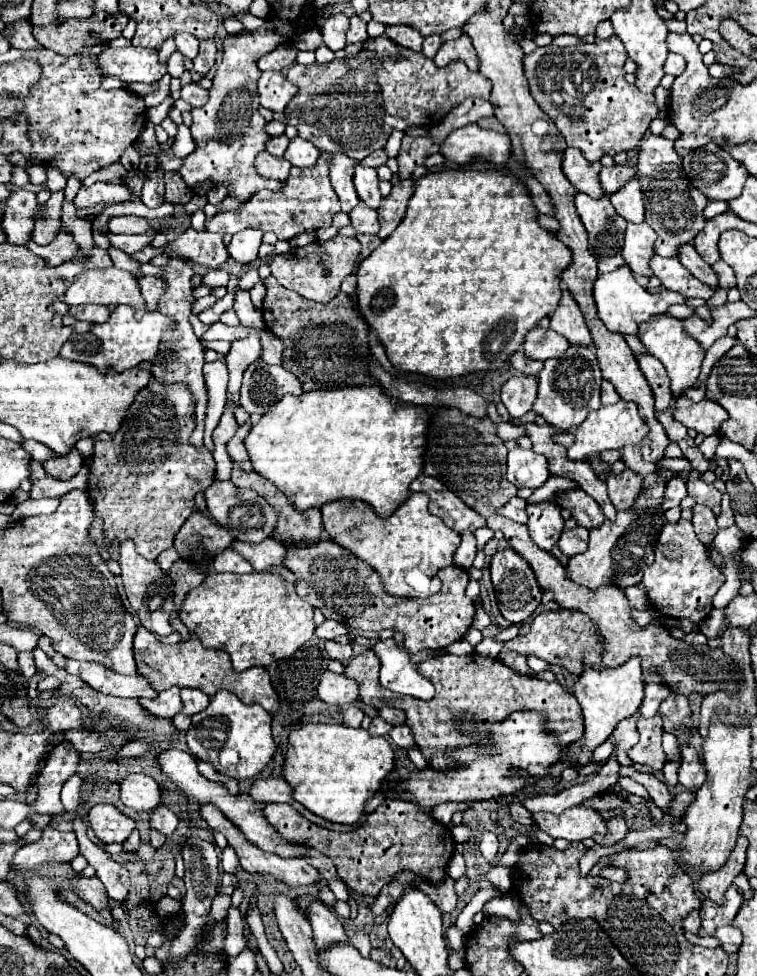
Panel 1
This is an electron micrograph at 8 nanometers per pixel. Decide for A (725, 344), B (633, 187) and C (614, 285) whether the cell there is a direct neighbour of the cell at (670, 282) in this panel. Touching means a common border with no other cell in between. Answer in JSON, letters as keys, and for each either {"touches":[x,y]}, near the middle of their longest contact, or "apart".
{"A":"apart","B":"apart","C":{"touches":[676,292]}}

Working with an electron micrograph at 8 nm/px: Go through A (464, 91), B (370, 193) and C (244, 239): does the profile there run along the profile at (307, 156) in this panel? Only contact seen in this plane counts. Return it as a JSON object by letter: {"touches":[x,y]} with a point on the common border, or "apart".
{"A":{"touches":[310,142]},"B":"apart","C":"apart"}

